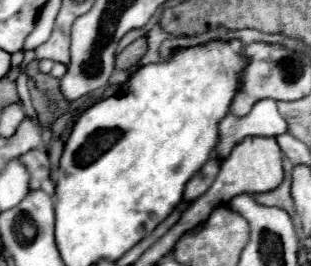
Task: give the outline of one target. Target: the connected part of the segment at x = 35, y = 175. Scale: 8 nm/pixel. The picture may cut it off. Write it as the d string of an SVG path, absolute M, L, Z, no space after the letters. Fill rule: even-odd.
M31 149L29 153L23 153L21 157L17 157L17 161L21 161L25 165L25 169L29 171L29 189L41 189L41 183L45 179L49 179L49 157L47 151L43 149Z

